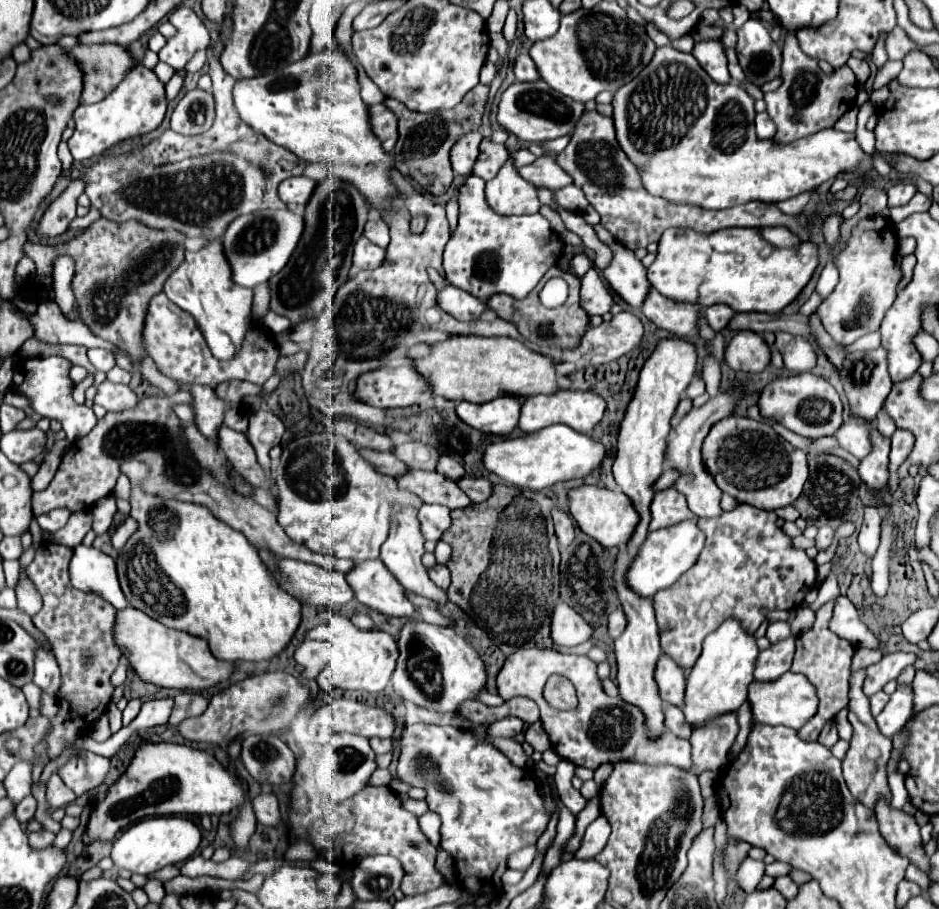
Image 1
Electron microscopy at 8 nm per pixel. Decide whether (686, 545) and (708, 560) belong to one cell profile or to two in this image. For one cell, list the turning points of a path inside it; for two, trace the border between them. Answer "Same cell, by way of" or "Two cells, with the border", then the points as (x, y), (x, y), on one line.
Two cells, with the border (674, 585), (684, 574), (687, 574), (687, 571), (691, 570), (691, 567), (695, 566), (705, 546), (706, 535), (699, 527), (698, 518)

